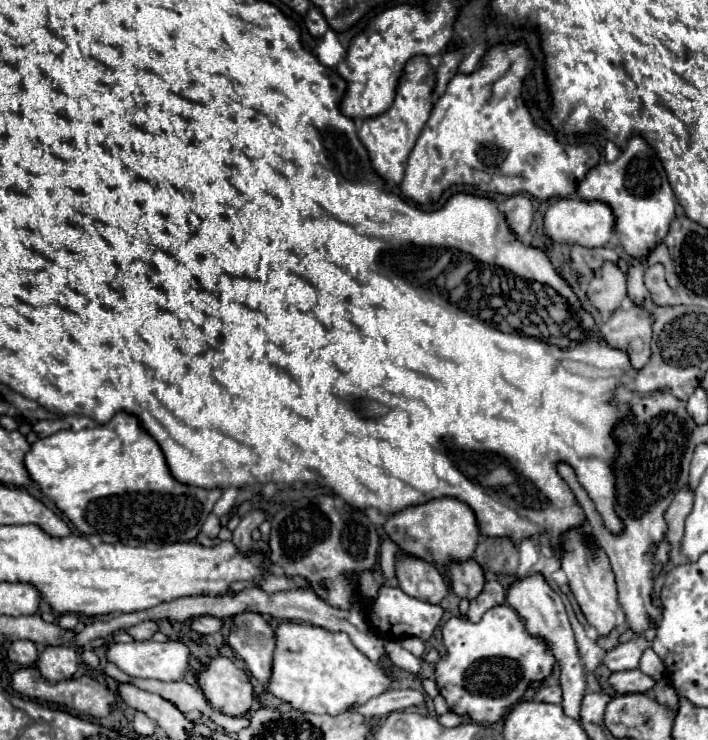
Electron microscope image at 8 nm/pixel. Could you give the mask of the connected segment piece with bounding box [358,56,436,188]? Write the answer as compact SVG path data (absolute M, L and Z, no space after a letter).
M412 56L406 62L404 72L398 80L396 98L394 98L392 106L386 112L382 112L380 116L364 118L360 122L358 136L370 154L374 170L386 178L388 188L398 186L400 180L404 178L406 158L412 150L412 144L420 136L420 132L430 116L432 104L434 104L434 86L436 86L436 68L430 64L430 58L428 56Z

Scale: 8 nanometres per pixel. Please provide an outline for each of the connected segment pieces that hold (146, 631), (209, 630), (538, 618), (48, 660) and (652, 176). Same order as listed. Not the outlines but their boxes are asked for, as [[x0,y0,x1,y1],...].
[[126,620,158,640],[190,616,222,634],[508,574,586,720],[38,646,78,684],[578,136,676,258]]

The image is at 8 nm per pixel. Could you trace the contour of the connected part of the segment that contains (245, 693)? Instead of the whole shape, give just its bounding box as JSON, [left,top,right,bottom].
[196,656,254,716]

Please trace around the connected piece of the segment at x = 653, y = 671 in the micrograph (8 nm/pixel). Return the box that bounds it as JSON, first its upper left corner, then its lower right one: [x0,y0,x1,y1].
[640,648,664,680]

